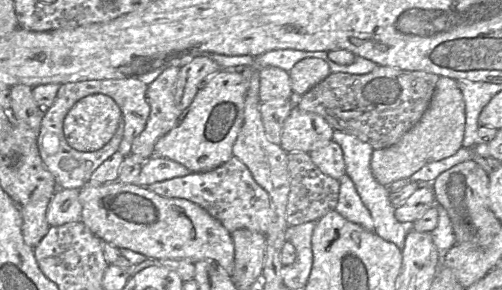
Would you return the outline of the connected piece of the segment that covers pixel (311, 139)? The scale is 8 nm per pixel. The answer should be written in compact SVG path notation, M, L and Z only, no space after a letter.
M295 104L286 117L282 131L280 146L287 152L310 152L315 146L332 139L334 129L320 115L299 109Z

